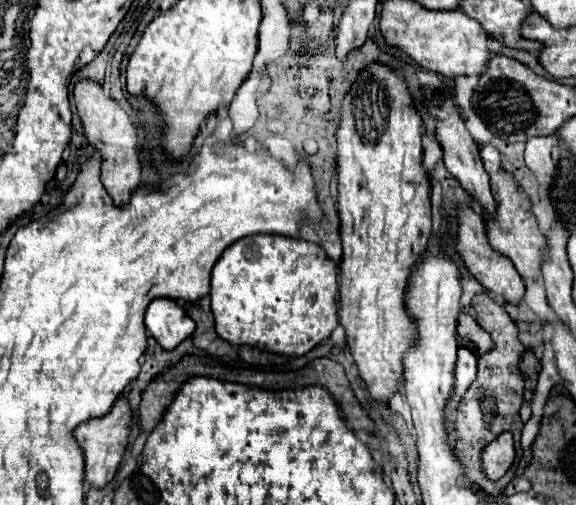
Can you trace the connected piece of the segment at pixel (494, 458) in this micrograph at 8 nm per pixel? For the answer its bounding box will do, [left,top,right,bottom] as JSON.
[482,433,514,479]

